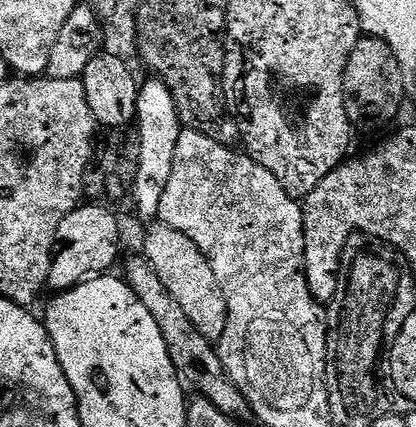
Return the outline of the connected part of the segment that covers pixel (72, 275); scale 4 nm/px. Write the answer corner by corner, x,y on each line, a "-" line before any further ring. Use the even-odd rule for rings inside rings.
87,202
70,212
65,222
61,222
47,279
47,288
52,293
67,292
114,269
111,267
119,256
119,220
111,212
114,211
110,207

